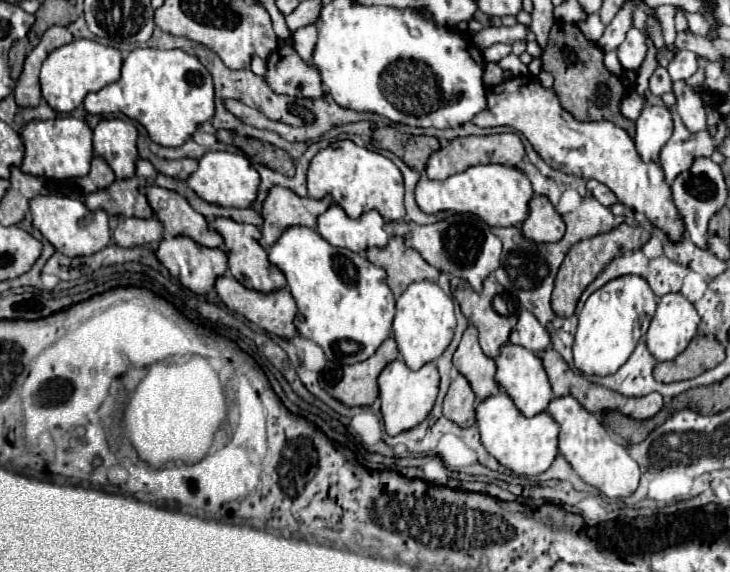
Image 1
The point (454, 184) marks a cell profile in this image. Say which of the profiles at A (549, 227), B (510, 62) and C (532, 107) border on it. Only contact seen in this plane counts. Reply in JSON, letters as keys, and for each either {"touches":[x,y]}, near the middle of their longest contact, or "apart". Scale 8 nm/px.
{"A":{"touches":[527,210]},"B":"apart","C":"apart"}

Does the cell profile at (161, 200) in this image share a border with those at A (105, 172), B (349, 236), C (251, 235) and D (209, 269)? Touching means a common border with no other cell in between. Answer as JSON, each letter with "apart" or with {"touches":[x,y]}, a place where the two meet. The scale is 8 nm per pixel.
{"A":"apart","B":"apart","C":{"touches":[217,232]},"D":{"touches":[194,240]}}

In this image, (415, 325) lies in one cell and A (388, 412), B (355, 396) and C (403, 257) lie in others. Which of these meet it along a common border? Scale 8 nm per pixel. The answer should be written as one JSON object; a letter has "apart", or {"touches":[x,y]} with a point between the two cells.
{"A":{"touches":[412,368]},"B":{"touches":[396,345]},"C":{"touches":[414,282]}}

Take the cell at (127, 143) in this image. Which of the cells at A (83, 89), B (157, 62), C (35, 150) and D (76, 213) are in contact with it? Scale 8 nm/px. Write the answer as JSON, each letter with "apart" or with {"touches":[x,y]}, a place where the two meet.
{"A":"apart","B":{"touches":[120,116]},"C":{"touches":[92,142]},"D":"apart"}

